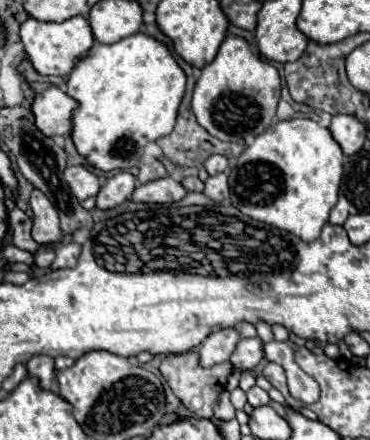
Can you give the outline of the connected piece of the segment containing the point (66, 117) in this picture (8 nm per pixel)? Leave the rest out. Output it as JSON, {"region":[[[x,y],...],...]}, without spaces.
{"region":[[[50,87],[36,95],[32,103],[36,127],[48,137],[72,133],[72,109],[76,109],[76,101],[58,87]]]}

